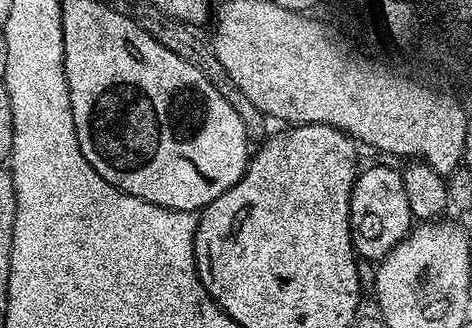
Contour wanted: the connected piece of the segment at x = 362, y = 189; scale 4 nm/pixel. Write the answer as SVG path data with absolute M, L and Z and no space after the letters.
M374 165L371 169L363 168L358 178L354 180L350 196L350 238L354 244L355 254L362 259L367 257L371 263L377 263L394 250L396 243L406 238L411 228L412 218L408 207L408 195L404 193L401 172L397 168L389 169L386 165Z

